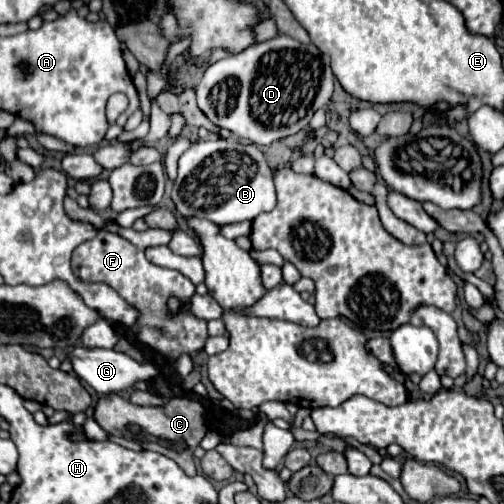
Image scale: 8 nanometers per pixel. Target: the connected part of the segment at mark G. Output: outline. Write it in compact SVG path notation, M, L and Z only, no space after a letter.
M79 346L71 352L71 362L77 376L85 380L99 394L113 394L113 392L127 390L127 388L133 388L137 382L149 382L159 374L159 370L153 364L137 362L131 356L117 350L89 350Z

